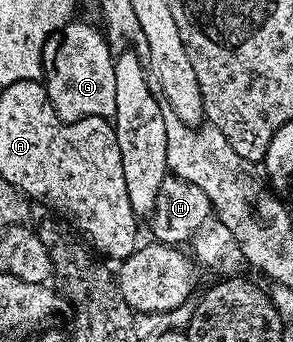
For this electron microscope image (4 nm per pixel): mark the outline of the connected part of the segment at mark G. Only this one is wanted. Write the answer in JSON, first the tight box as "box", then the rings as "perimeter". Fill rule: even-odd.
{"box":[46,18,116,122],"perimeter":[[[76,18],[65,24],[59,33],[60,45],[56,48],[52,69],[49,72],[47,69],[46,87],[54,110],[65,122],[91,116],[112,118],[116,115],[114,52],[105,33],[99,27],[97,28],[92,24],[83,24],[79,18]]]}

